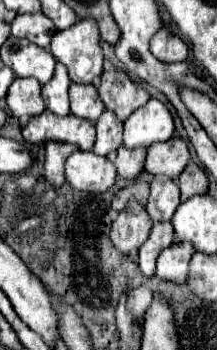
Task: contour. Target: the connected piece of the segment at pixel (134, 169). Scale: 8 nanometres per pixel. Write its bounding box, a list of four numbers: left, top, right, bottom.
[108,147,146,181]

